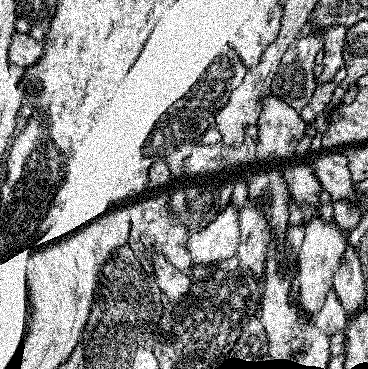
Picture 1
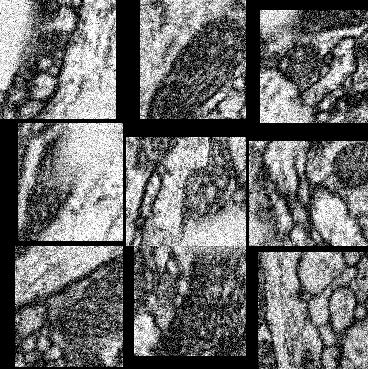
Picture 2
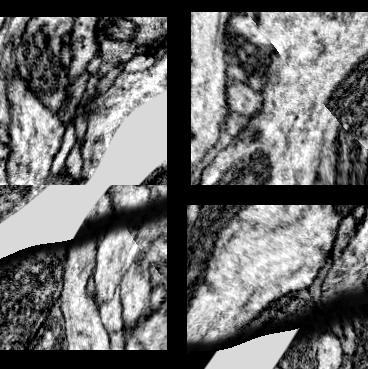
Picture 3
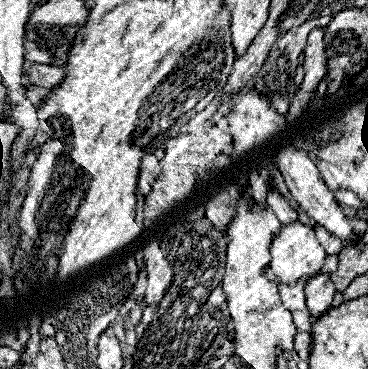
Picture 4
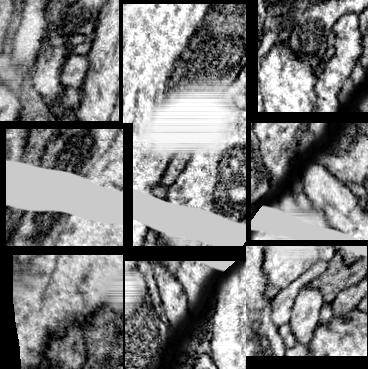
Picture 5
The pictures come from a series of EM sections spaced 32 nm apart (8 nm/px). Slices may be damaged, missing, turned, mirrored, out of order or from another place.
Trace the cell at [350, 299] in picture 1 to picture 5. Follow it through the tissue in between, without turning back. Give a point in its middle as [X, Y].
[307, 305]

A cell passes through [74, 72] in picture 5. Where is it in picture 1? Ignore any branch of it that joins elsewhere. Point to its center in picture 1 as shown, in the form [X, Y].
[25, 52]

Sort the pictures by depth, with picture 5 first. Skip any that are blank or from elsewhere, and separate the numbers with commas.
5, 2, 4, 3, 1

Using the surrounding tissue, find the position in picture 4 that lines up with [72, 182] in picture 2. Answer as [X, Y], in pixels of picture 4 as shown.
[81, 193]

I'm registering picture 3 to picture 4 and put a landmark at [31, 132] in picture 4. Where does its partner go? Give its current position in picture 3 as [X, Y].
[208, 140]

